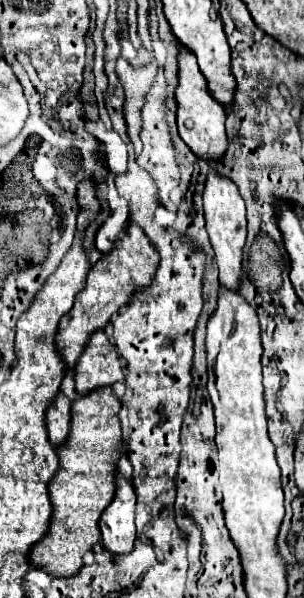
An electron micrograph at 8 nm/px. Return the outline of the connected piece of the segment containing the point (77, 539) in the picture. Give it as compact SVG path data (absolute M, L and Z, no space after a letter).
M97 388L87 396L81 396L71 406L71 434L63 446L57 448L59 452L59 472L49 482L49 496L53 500L53 518L49 532L43 540L39 540L31 550L31 564L51 576L75 576L83 568L83 554L93 550L93 546L101 540L99 532L99 518L107 504L115 496L115 476L117 476L117 462L121 458L121 426L119 426L119 410L121 402L113 394L113 388Z

